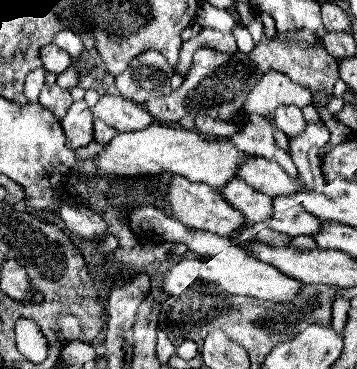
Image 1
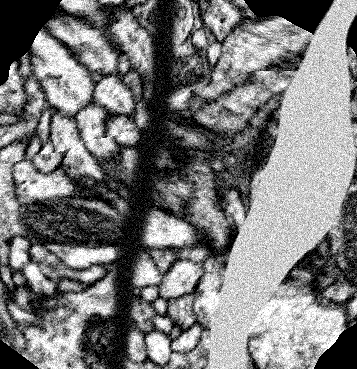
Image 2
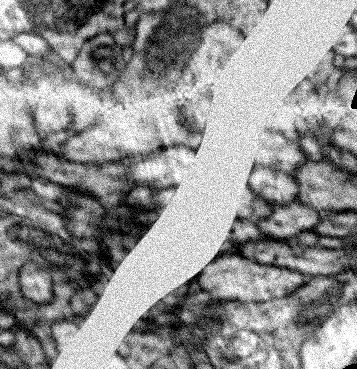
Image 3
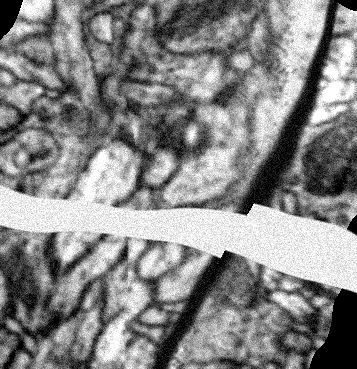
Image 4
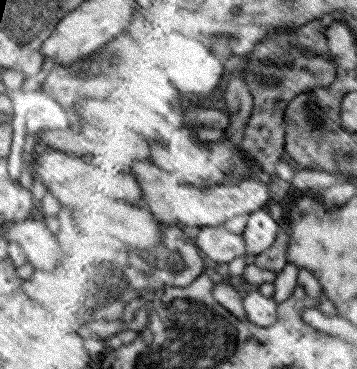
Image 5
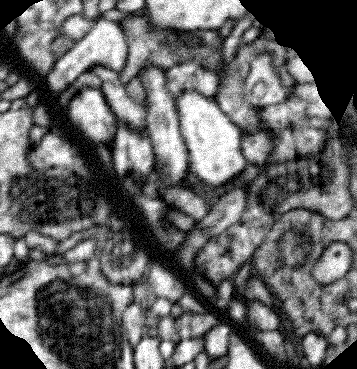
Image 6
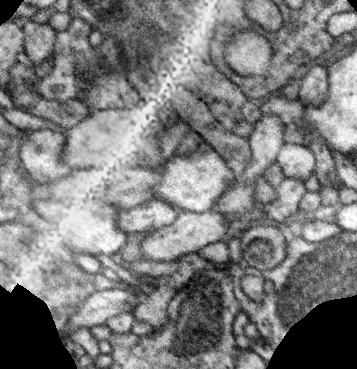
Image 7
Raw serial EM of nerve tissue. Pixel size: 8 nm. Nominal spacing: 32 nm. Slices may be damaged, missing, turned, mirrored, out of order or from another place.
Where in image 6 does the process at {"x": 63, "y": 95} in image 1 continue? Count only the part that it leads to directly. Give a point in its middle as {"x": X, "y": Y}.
{"x": 188, "y": 325}

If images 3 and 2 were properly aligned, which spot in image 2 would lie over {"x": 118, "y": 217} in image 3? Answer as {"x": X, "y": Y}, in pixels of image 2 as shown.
{"x": 204, "y": 155}

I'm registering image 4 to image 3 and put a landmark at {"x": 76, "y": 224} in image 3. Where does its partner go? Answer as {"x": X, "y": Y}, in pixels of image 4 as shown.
{"x": 187, "y": 67}

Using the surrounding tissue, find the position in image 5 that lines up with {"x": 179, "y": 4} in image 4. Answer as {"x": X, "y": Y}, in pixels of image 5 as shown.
{"x": 331, "y": 102}

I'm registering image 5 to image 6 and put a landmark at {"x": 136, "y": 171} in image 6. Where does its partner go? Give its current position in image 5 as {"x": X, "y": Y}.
{"x": 144, "y": 162}

